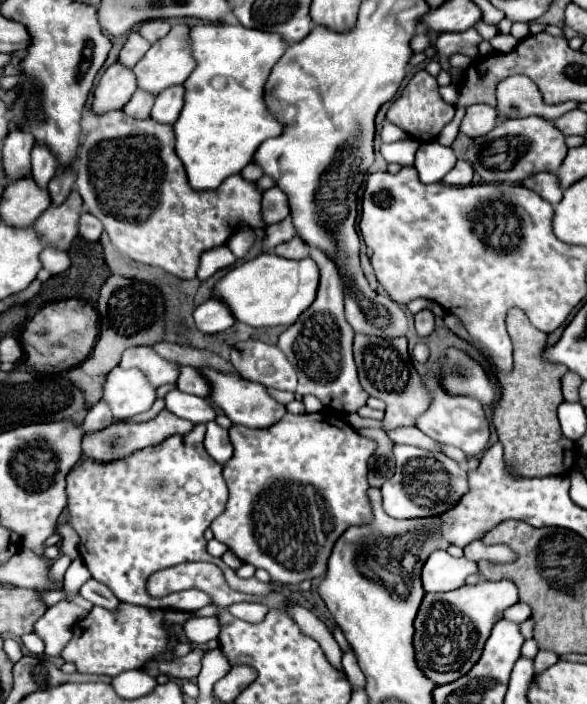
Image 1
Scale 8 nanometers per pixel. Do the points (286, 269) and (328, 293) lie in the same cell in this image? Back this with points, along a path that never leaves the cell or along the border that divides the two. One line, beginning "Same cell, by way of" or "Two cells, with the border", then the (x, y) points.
Two cells, with the border (297, 321), (298, 317), (304, 311), (307, 311), (314, 302), (314, 299), (316, 299), (319, 282), (321, 282), (320, 268), (310, 256)

